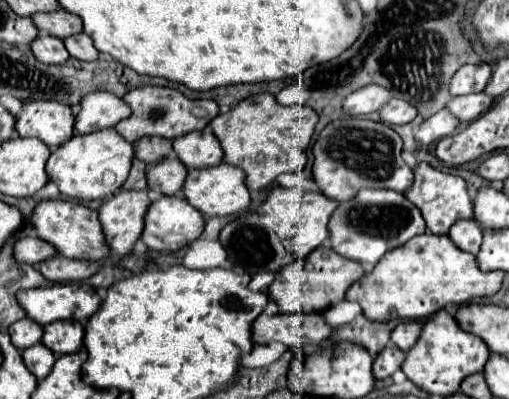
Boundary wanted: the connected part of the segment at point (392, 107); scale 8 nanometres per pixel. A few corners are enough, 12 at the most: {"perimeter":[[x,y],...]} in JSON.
{"perimeter":[[390,99],[380,111],[388,125],[404,125],[416,117],[416,107]]}

